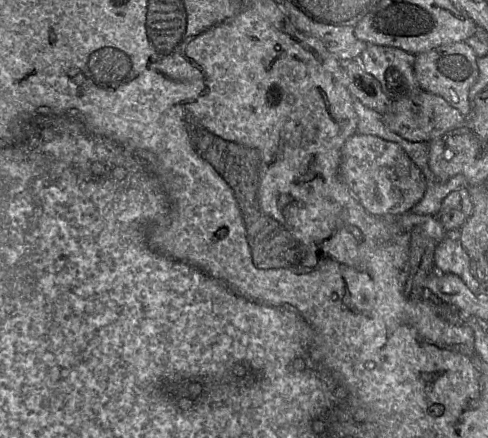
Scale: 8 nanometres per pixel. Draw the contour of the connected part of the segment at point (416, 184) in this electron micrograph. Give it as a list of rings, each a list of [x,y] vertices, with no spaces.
[[[358,132],[343,144],[339,173],[366,211],[376,216],[401,215],[410,211],[426,190],[423,173],[399,144]]]

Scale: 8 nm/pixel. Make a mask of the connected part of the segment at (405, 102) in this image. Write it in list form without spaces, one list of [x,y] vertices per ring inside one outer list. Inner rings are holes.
[[[420,90],[392,101],[389,110],[382,114],[385,125],[409,141],[429,142],[447,131],[460,126],[465,117],[439,95]]]

